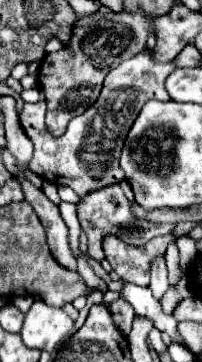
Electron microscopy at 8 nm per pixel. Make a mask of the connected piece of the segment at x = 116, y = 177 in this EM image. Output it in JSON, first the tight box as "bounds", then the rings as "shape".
{"bounds":[20,49,176,195],"shape":[[[144,49],[132,59],[120,63],[106,77],[106,85],[102,87],[98,101],[92,107],[88,107],[82,115],[74,117],[62,137],[54,137],[46,129],[46,101],[26,103],[20,113],[20,123],[34,143],[30,171],[44,177],[50,183],[68,185],[78,195],[86,195],[88,191],[94,191],[96,187],[106,187],[108,183],[120,183],[124,179],[124,171],[118,163],[118,157],[128,135],[128,129],[132,127],[136,115],[148,99],[170,99],[164,89],[164,79],[174,71],[174,67],[176,61],[162,63],[154,57],[152,49]]]}

